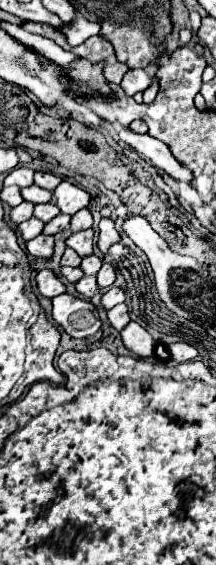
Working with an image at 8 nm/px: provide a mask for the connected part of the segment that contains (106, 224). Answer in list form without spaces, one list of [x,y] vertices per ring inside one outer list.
[[[102,219],[100,225],[100,235],[98,235],[98,249],[106,255],[108,249],[114,245],[114,243],[120,243],[120,233],[114,229],[114,221],[112,219]]]

